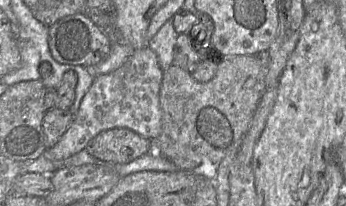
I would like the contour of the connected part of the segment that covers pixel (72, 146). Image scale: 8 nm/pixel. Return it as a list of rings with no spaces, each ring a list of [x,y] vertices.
[[[145,46],[136,49],[116,70],[96,75],[67,131],[42,155],[58,165],[85,149],[100,132],[112,128],[127,128],[155,141],[162,130],[160,90],[163,72],[156,53]]]

